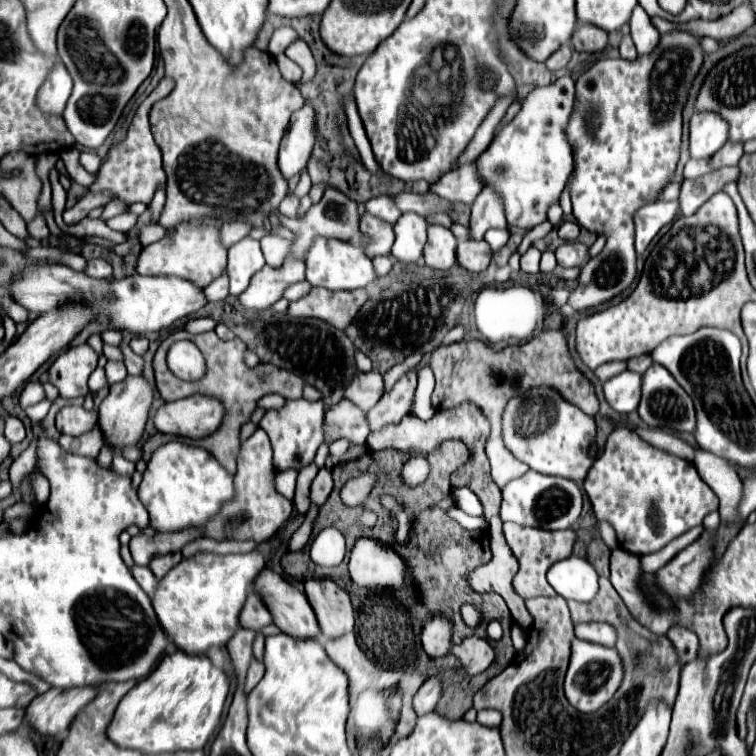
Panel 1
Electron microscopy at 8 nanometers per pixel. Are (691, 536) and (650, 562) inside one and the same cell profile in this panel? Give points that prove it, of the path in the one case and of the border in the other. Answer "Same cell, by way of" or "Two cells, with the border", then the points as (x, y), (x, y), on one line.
Same cell, by way of (670, 550)

